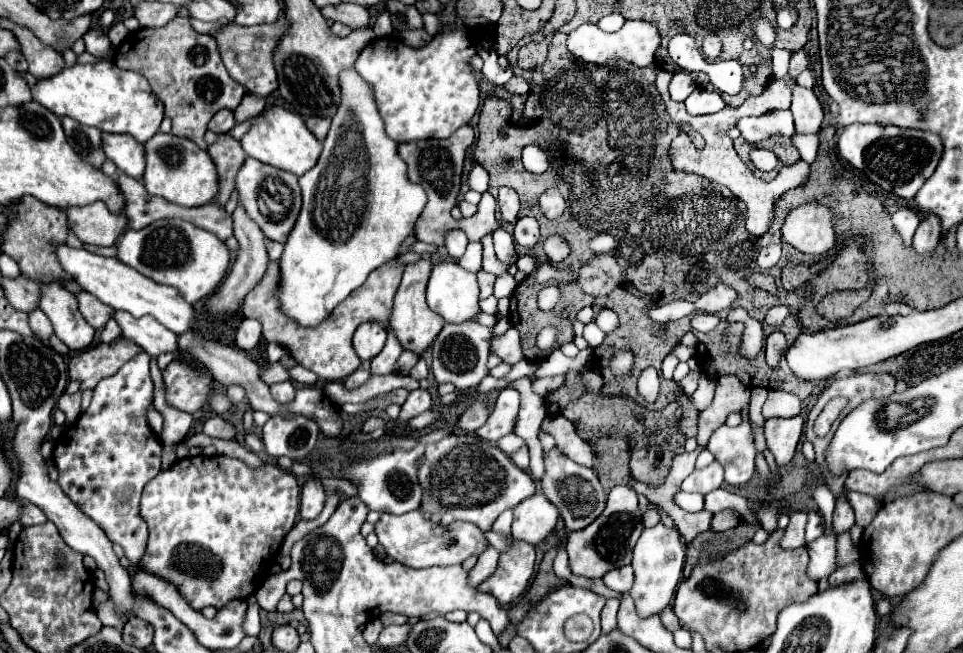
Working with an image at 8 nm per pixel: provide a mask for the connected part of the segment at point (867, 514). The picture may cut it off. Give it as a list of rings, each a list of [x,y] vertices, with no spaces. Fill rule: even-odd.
[[[846,491],[846,499],[848,499],[848,503],[858,503],[858,507],[856,507],[856,525],[860,525],[860,527],[866,527],[874,519],[876,511],[880,509],[876,499],[870,497],[870,495],[864,495],[864,493]]]

